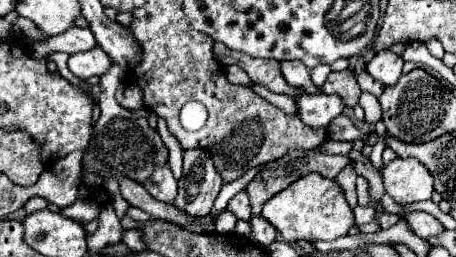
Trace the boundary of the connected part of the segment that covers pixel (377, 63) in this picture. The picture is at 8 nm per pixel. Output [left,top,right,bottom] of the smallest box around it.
[367,51,403,85]

